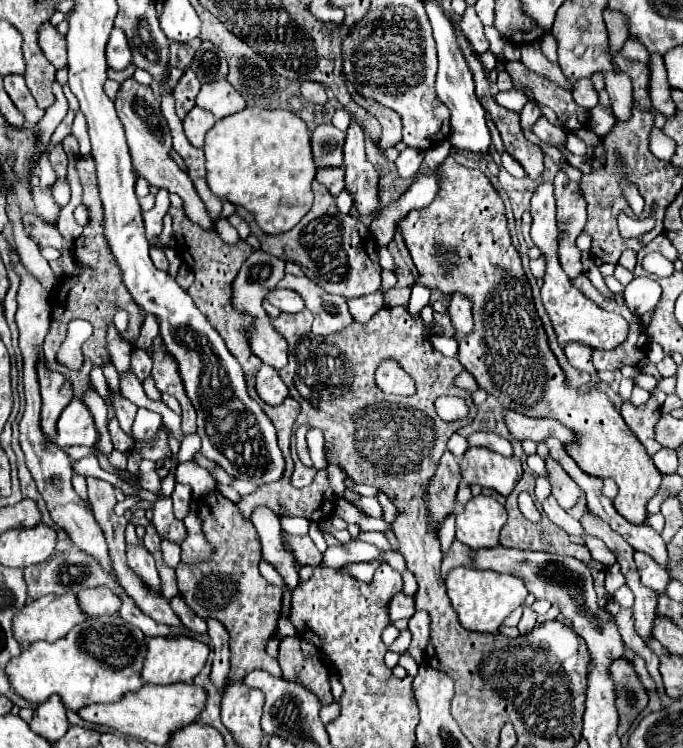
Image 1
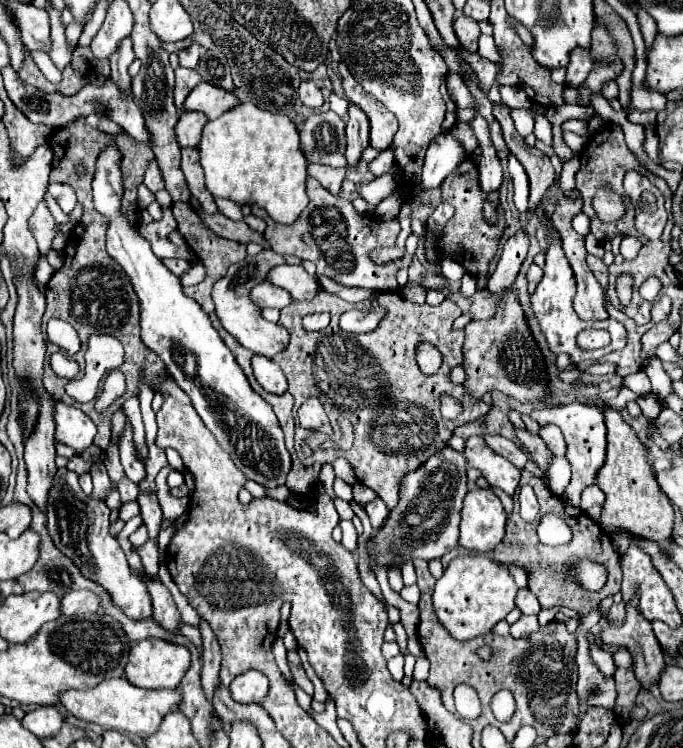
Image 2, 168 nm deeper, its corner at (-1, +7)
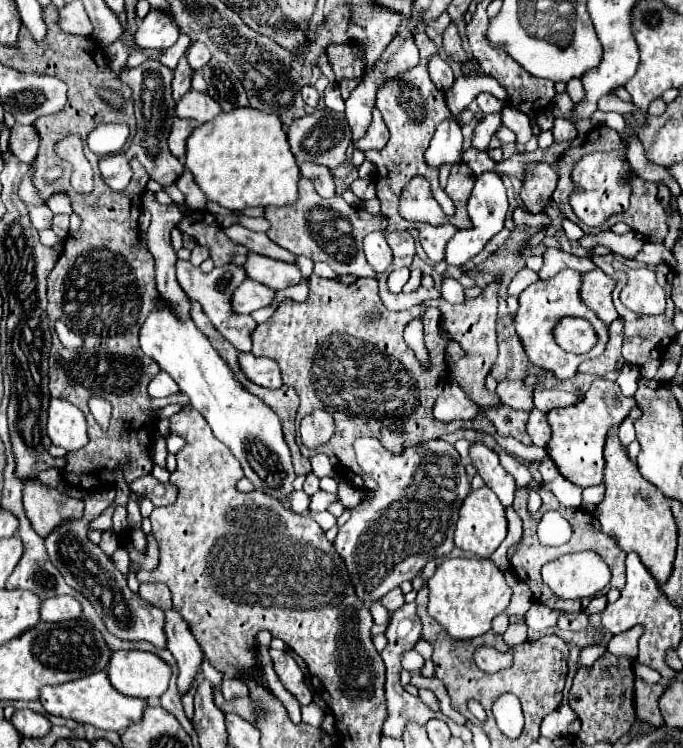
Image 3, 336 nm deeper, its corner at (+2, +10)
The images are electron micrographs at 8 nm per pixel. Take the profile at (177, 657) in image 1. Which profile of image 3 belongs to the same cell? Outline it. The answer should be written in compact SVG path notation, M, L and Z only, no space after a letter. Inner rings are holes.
M114 651L108 665L110 683L124 695L152 699L168 689L170 665L150 651Z

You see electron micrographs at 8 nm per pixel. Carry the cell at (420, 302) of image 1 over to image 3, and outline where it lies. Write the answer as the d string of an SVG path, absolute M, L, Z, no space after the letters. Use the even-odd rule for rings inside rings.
M484 171L476 177L476 185L472 189L472 195L468 199L468 215L472 219L472 229L460 229L446 245L446 265L452 267L466 267L484 247L486 243L500 233L500 229L504 227L504 217L508 211L508 201L506 201L506 189L500 181L500 175L494 171Z

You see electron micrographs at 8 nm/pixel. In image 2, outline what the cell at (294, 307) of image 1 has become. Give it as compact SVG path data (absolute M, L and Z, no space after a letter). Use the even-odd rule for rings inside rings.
M261 282L253 286L249 298L259 308L285 308L287 304L291 304L291 296L283 288L277 288L269 282Z

